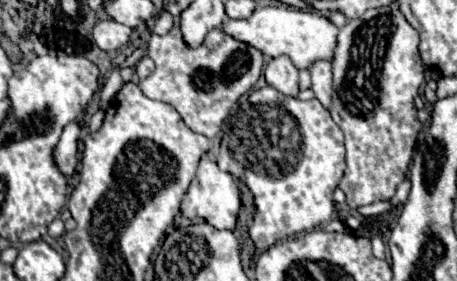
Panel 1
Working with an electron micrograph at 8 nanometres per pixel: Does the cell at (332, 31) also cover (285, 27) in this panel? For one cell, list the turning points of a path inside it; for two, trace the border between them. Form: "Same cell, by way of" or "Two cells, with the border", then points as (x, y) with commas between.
Same cell, by way of (308, 29)

